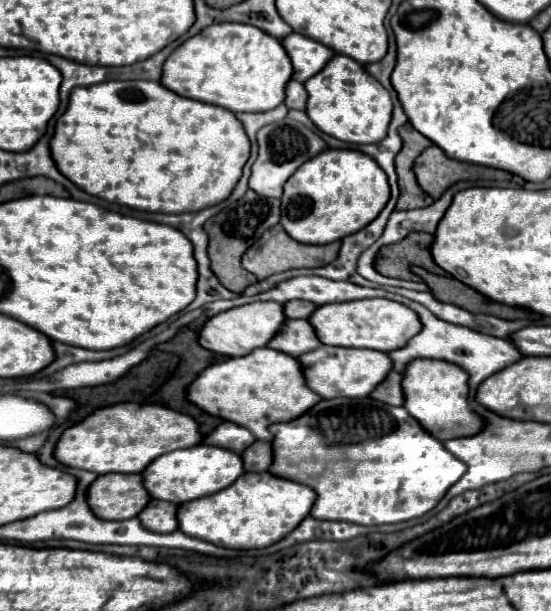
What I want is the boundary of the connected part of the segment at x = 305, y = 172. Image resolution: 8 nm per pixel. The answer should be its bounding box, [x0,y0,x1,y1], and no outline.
[281,148,387,244]

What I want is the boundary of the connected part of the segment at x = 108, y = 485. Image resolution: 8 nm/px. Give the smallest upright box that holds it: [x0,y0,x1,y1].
[85,474,151,520]

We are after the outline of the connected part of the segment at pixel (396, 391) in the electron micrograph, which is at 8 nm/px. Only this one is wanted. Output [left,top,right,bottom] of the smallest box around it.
[369,370,403,406]

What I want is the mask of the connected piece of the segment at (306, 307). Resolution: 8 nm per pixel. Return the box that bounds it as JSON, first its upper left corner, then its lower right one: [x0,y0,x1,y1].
[283,300,317,318]

